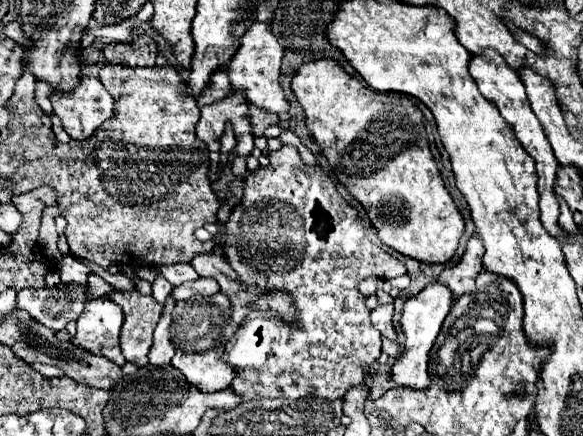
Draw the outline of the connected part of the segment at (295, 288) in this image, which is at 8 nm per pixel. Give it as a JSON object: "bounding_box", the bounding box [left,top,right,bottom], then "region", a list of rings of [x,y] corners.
{"bounding_box":[225,144,407,401],"region":[[[282,144],[281,149],[270,152],[270,163],[266,167],[261,167],[259,171],[255,173],[249,173],[247,179],[245,179],[245,197],[241,201],[241,205],[237,205],[231,213],[231,219],[227,223],[227,233],[225,233],[225,259],[229,261],[229,265],[237,271],[239,275],[239,281],[245,283],[245,285],[259,285],[259,287],[265,287],[265,289],[289,289],[289,293],[293,295],[295,299],[295,307],[299,309],[299,321],[301,325],[285,325],[281,323],[279,319],[275,319],[275,315],[271,311],[251,311],[249,317],[245,319],[245,323],[239,327],[239,331],[235,333],[235,343],[227,349],[225,353],[225,361],[235,367],[239,373],[237,373],[237,379],[233,379],[231,383],[231,389],[233,393],[237,393],[241,397],[241,401],[251,401],[251,399],[277,399],[277,397],[285,397],[285,399],[301,399],[301,397],[307,397],[307,395],[315,395],[315,397],[325,397],[325,399],[341,399],[351,387],[359,385],[365,375],[367,375],[367,369],[373,367],[373,363],[377,361],[377,357],[381,355],[381,333],[377,333],[377,329],[371,325],[369,321],[369,309],[375,309],[379,304],[374,295],[366,297],[357,291],[357,285],[359,281],[363,281],[365,277],[381,277],[381,279],[393,279],[393,277],[399,277],[399,275],[405,275],[407,269],[401,261],[397,261],[391,253],[387,253],[383,247],[375,245],[369,237],[367,237],[367,229],[365,229],[365,223],[361,221],[359,213],[355,207],[347,205],[343,201],[343,197],[337,193],[335,189],[335,183],[333,179],[319,167],[319,165],[305,165],[299,157],[298,150],[292,145]]]}

